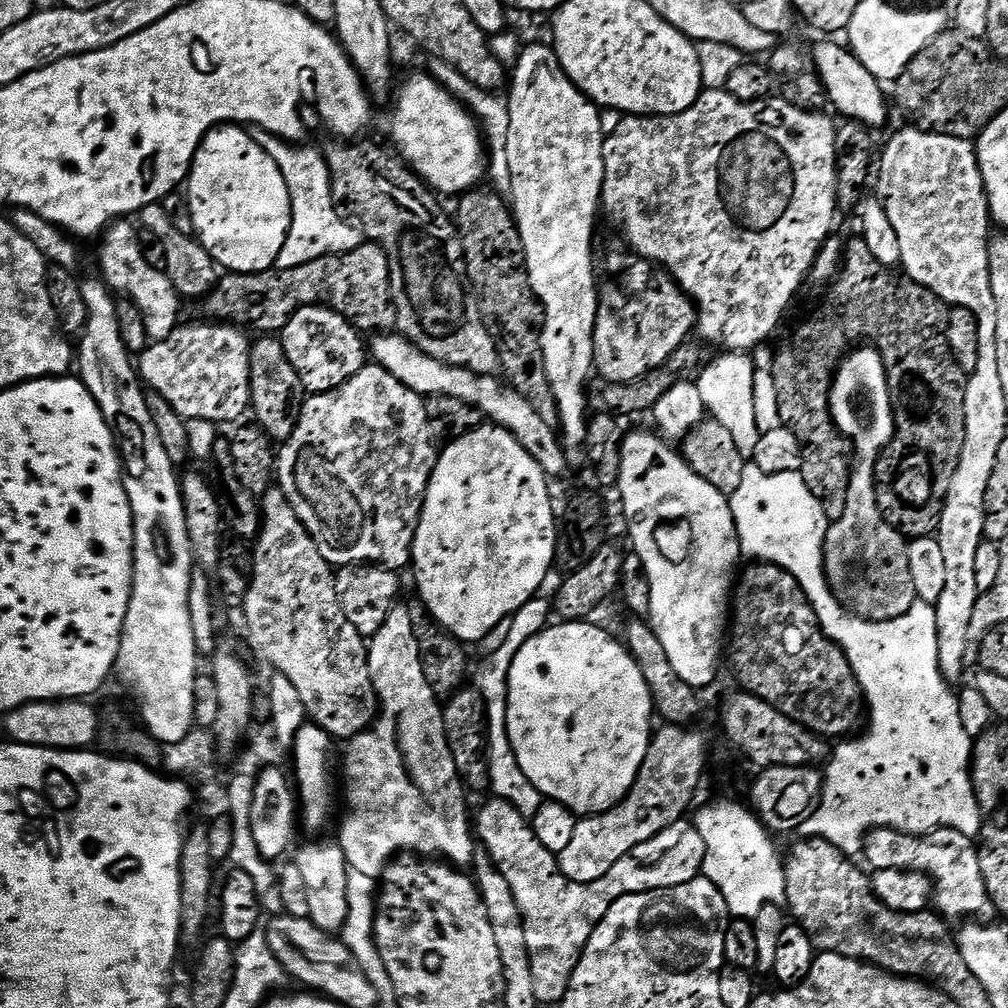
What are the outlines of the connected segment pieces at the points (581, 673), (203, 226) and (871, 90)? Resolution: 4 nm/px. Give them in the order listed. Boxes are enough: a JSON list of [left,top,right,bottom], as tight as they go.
[[506,622,654,817],[186,126,292,272],[810,43,889,128]]

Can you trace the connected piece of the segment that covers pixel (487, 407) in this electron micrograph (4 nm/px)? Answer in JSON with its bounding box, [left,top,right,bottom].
[370,332,569,478]

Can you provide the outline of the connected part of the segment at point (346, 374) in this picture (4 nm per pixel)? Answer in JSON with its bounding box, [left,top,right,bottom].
[278,308,366,394]

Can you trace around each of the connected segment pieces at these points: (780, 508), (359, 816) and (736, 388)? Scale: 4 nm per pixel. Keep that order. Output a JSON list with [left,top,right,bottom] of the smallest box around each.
[[730,466,982,858],[338,603,478,878],[695,351,761,458]]

